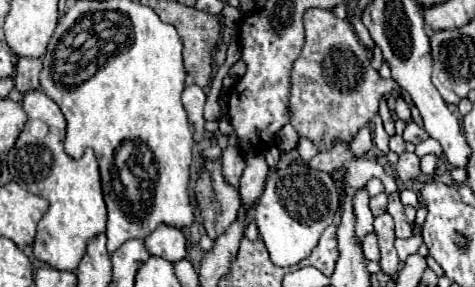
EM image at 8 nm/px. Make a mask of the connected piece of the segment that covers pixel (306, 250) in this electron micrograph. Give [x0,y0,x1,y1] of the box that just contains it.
[254,163,338,267]

